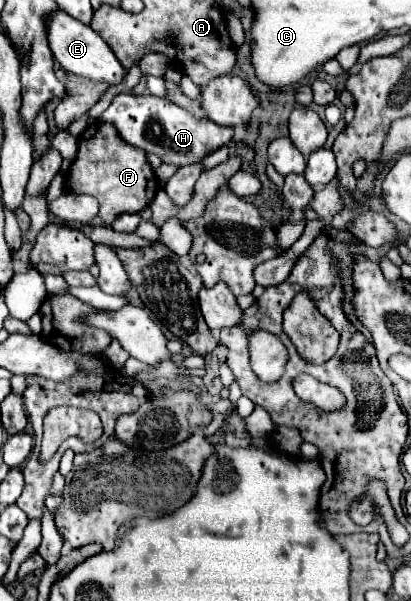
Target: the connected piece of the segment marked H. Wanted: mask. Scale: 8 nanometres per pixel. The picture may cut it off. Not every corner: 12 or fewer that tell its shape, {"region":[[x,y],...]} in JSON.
{"region":[[153,94],[115,96],[101,120],[179,168],[233,140]]}

